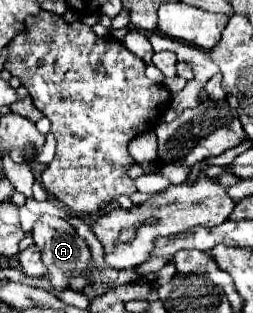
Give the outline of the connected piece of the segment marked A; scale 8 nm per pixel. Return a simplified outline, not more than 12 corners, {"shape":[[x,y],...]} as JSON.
{"shape":[[57,217],[35,223],[31,237],[49,269],[65,289],[89,263],[91,251]]}

